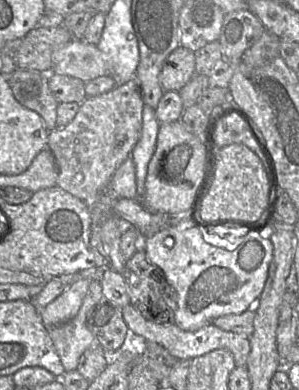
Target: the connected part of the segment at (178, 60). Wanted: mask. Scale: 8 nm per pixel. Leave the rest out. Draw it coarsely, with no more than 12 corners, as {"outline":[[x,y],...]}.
{"outline":[[180,45],[159,74],[164,91],[180,91],[196,73],[195,52]]}

